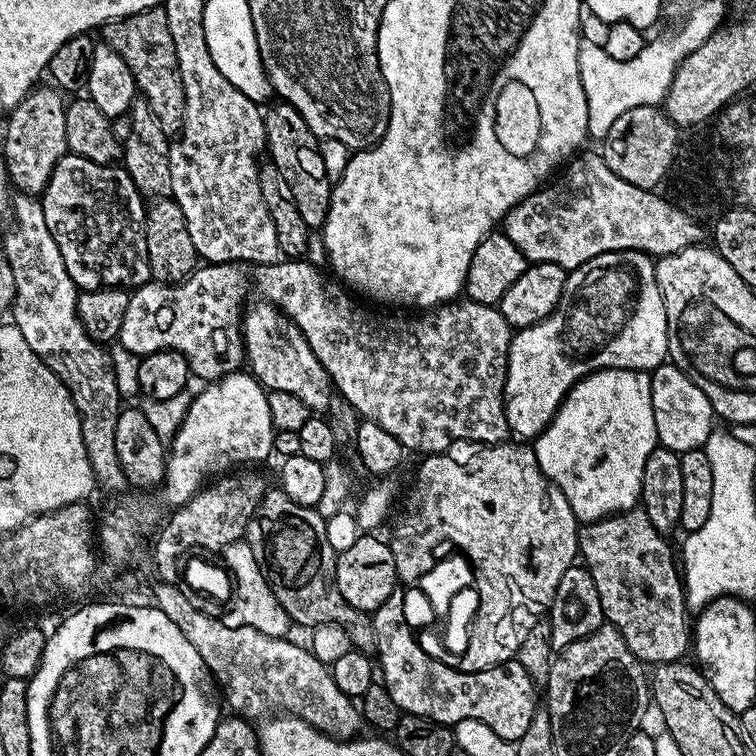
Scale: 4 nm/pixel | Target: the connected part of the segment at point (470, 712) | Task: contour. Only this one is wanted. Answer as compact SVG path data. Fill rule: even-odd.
M403 591L392 592L390 598L386 598L386 602L382 602L382 606L378 606L378 610L371 613L376 639L374 660L378 665L378 676L384 689L390 694L390 698L398 702L401 713L430 718L434 722L449 726L454 726L466 718L474 718L478 722L486 722L486 726L490 726L490 730L494 730L494 734L499 734L501 738L513 742L520 740L530 726L530 718L534 718L538 710L538 704L536 704L538 686L532 681L530 674L526 674L525 667L513 658L504 664L481 672L466 672L459 667L454 668L455 666L451 663L435 660L422 650L417 640L417 633L406 623L406 617L403 614L403 596Z

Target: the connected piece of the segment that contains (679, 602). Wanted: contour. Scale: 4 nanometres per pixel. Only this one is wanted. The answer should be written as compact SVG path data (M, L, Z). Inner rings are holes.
M640 506L618 512L604 520L585 523L578 532L578 552L584 556L589 574L598 586L598 598L602 602L605 621L622 634L626 646L648 666L674 664L685 659L690 652L690 616L686 611L686 597L678 564L672 561L666 536L654 528Z

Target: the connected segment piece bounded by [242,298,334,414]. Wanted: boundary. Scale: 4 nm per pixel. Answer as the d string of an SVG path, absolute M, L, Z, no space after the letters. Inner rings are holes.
M263 298L257 301L257 304L249 308L247 305L242 312L244 354L247 367L252 367L249 368L251 375L268 392L294 394L294 398L302 398L302 402L306 402L313 413L327 413L334 397L334 385L328 377L328 371L322 362L318 362L302 330L298 330L298 326L287 314Z

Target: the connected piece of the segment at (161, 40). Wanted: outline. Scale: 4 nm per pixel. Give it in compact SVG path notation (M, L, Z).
M162 6L148 8L122 20L110 20L103 25L103 43L109 44L122 59L136 79L139 95L154 110L158 126L172 138L184 127L186 114L186 90L182 86L182 74L178 66L178 54L174 50L174 38L170 34L170 22Z

